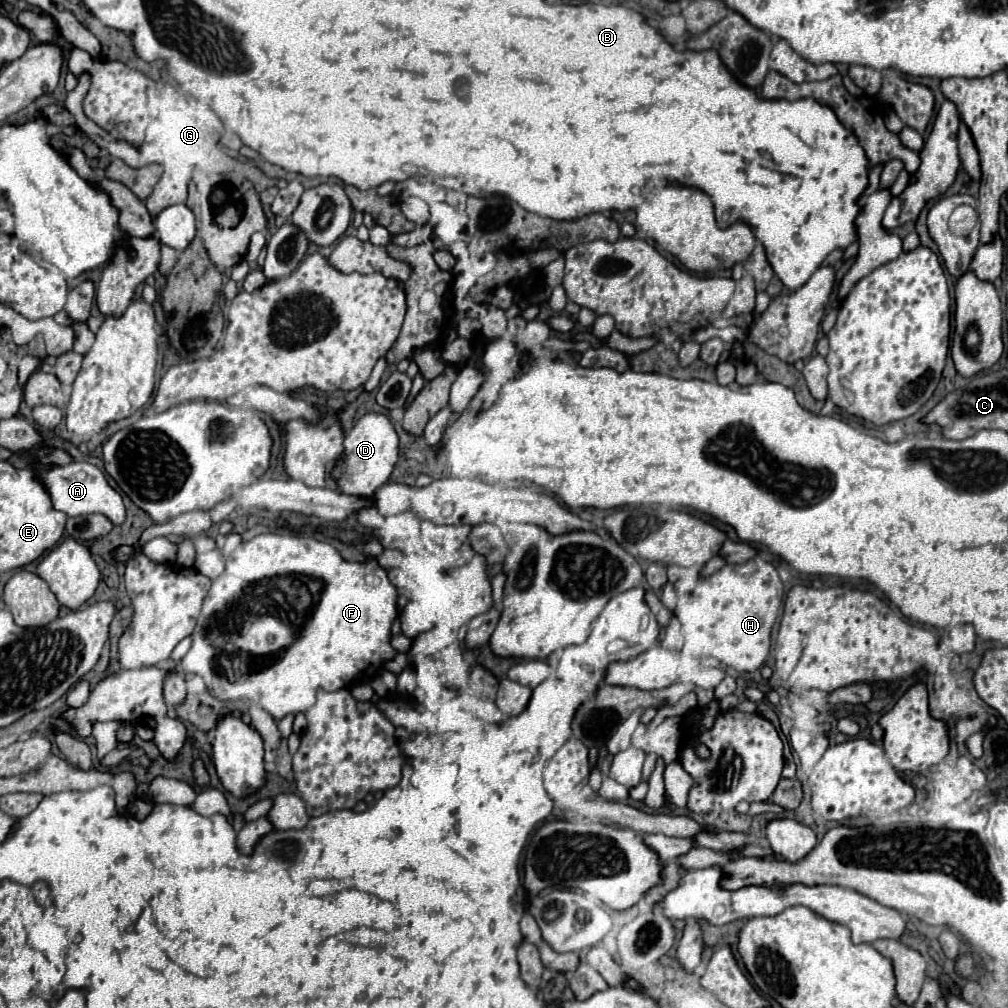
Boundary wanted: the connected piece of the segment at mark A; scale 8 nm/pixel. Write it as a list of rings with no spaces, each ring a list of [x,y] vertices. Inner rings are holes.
[[[71,462],[67,466],[55,466],[49,470],[37,472],[37,480],[47,488],[53,508],[65,512],[67,516],[81,514],[105,514],[113,524],[121,524],[125,520],[125,506],[121,496],[107,484],[103,472],[89,462]]]

